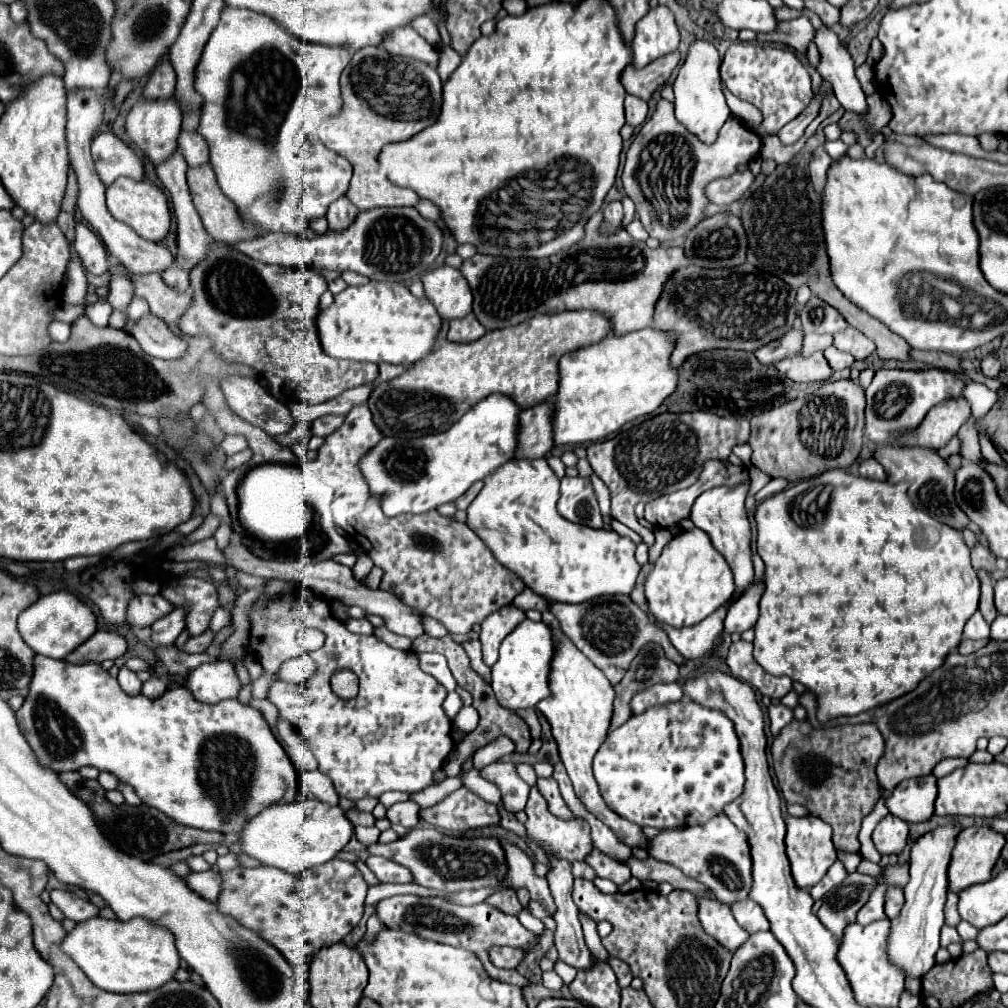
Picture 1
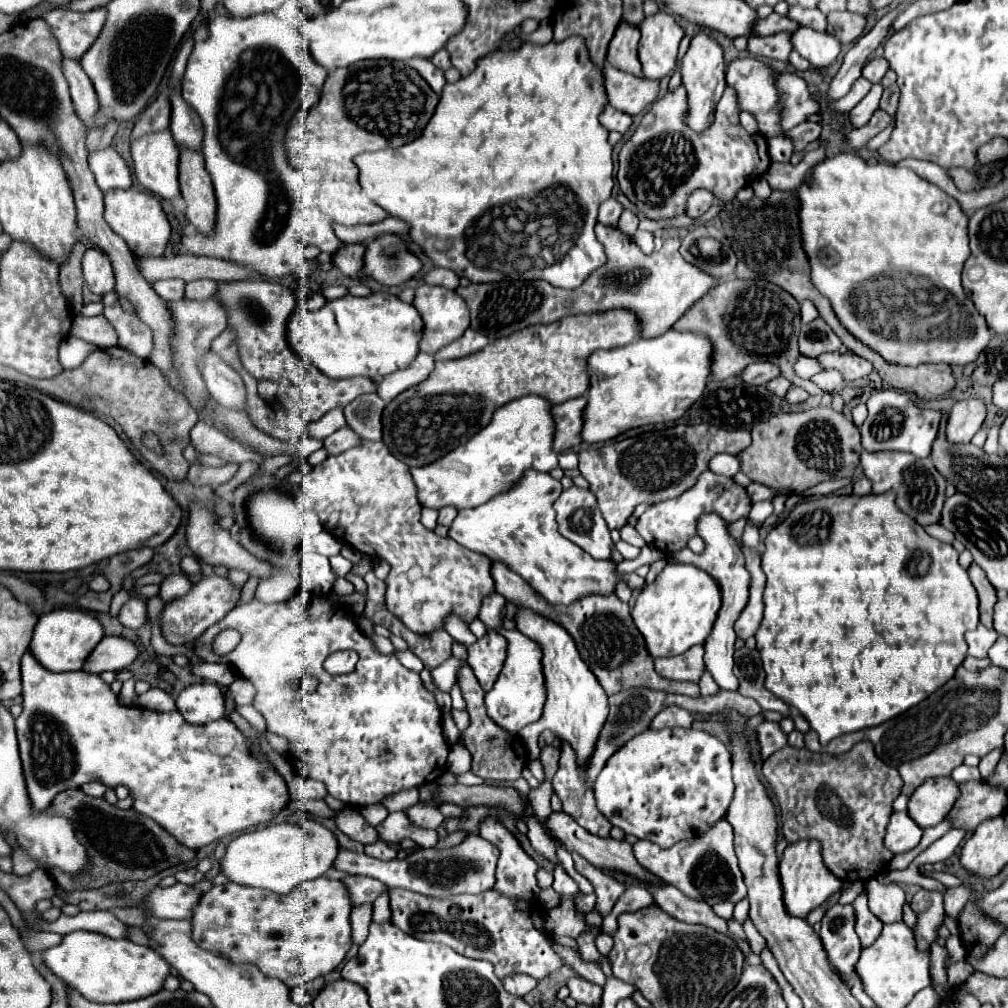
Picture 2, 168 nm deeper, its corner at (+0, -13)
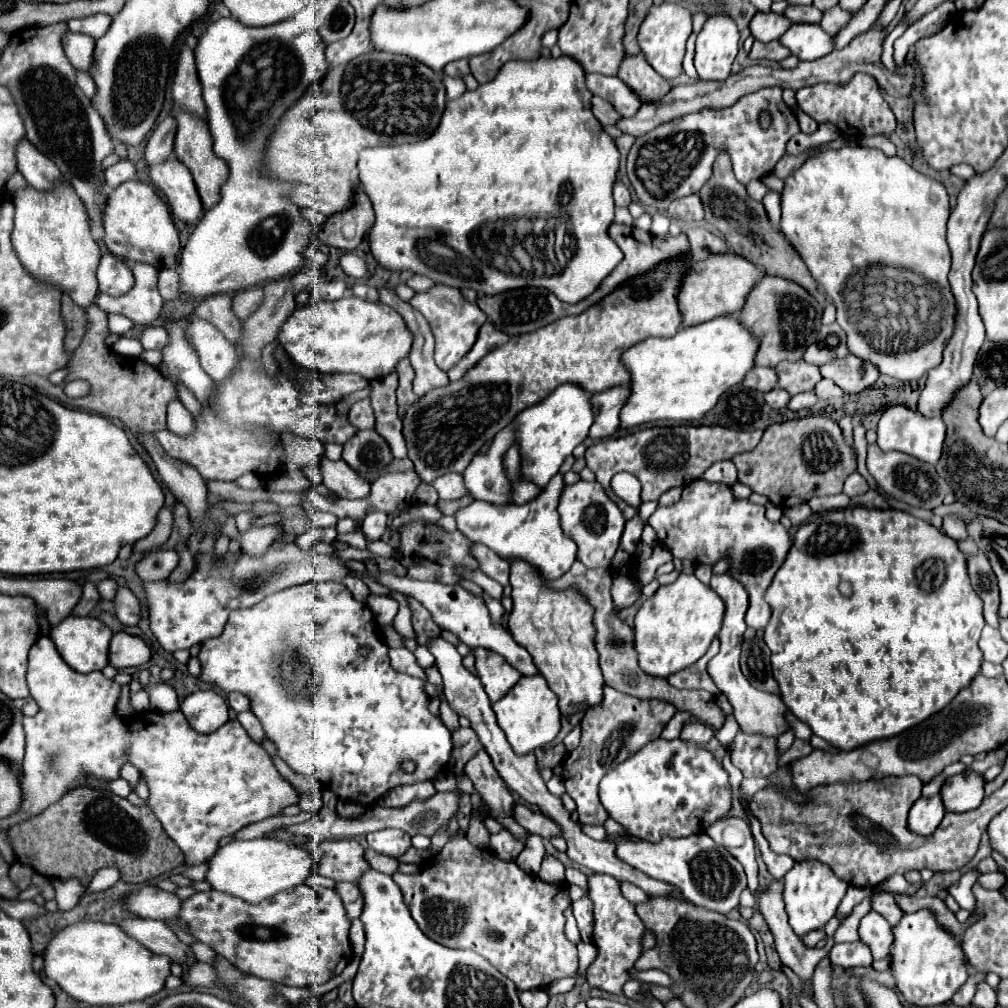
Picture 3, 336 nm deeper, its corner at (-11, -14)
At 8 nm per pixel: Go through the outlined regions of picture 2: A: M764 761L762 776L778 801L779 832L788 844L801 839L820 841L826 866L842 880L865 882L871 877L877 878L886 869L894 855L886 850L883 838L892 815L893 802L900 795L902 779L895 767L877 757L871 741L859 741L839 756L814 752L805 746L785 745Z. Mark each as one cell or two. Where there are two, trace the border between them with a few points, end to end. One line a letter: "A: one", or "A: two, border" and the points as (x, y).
A: one

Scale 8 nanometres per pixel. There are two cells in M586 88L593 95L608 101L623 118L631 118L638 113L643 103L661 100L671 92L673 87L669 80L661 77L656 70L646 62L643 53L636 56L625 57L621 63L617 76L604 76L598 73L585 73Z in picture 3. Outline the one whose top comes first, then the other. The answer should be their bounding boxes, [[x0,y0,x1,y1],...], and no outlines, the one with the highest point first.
[[617,53,673,103],[585,73,643,118]]

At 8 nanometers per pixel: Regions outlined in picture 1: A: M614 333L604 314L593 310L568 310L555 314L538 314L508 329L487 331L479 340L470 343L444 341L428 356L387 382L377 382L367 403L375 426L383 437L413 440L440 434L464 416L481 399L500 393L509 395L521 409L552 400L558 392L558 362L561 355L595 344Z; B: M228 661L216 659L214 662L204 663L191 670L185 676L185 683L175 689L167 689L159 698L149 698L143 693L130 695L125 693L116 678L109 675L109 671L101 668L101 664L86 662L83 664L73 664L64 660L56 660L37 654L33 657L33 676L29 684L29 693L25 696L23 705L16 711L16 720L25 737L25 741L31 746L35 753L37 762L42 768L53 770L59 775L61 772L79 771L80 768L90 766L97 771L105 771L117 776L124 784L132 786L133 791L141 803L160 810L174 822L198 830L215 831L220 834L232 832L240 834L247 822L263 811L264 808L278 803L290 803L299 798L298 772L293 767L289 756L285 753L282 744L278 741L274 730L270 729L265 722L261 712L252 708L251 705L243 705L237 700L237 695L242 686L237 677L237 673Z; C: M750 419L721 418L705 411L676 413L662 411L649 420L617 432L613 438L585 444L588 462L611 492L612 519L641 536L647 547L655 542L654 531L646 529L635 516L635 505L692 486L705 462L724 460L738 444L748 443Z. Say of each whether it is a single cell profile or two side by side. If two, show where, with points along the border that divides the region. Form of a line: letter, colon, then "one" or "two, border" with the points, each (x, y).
A: one
B: two, border (182, 685), (194, 697), (204, 703), (213, 704), (222, 699), (236, 699)
C: one

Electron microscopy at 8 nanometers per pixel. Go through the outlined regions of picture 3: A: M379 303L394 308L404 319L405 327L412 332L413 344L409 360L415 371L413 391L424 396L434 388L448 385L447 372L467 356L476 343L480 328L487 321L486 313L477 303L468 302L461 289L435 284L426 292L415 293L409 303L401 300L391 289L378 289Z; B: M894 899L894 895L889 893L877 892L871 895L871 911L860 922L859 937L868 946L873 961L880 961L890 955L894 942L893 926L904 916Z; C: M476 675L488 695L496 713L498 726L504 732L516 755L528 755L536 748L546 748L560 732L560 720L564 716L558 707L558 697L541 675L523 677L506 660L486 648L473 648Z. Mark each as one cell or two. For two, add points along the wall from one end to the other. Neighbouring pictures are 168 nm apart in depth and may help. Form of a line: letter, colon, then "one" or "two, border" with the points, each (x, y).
A: two, border (409, 302), (427, 321), (434, 339), (434, 363), (441, 371), (446, 373)
B: two, border (871, 911), (877, 911), (892, 926)
C: two, border (522, 676), (506, 693), (491, 703)

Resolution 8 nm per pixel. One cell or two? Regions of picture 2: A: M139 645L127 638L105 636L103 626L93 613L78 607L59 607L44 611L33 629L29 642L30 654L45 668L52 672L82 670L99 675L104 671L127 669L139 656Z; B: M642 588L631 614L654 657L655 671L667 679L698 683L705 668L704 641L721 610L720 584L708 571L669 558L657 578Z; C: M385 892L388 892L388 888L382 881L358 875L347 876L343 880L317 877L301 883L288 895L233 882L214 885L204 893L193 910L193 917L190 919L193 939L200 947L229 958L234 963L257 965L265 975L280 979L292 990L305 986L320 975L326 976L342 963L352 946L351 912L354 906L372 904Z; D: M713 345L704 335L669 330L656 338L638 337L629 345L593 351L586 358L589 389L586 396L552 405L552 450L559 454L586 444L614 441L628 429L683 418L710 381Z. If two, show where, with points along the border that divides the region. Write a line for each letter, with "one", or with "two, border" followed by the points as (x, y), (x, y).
A: two, border (104, 635), (84, 660), (82, 669)
B: two, border (703, 644), (693, 645), (683, 653), (654, 658)
C: two, border (342, 880), (348, 893), (353, 906)
D: two, border (586, 396), (585, 404), (581, 409), (581, 425), (578, 428), (578, 441), (581, 445)

